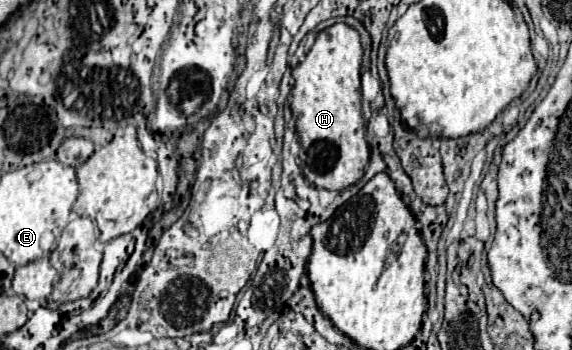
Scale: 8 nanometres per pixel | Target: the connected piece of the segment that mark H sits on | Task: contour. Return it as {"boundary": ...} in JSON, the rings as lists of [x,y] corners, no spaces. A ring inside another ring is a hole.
{"boundary":[[[335,23],[317,35],[305,61],[291,71],[295,79],[295,87],[291,91],[291,111],[293,117],[297,117],[295,127],[303,149],[299,157],[301,169],[315,187],[343,191],[363,177],[365,165],[369,163],[369,145],[365,141],[365,121],[361,115],[361,55],[363,47],[359,33],[345,23]]]}

